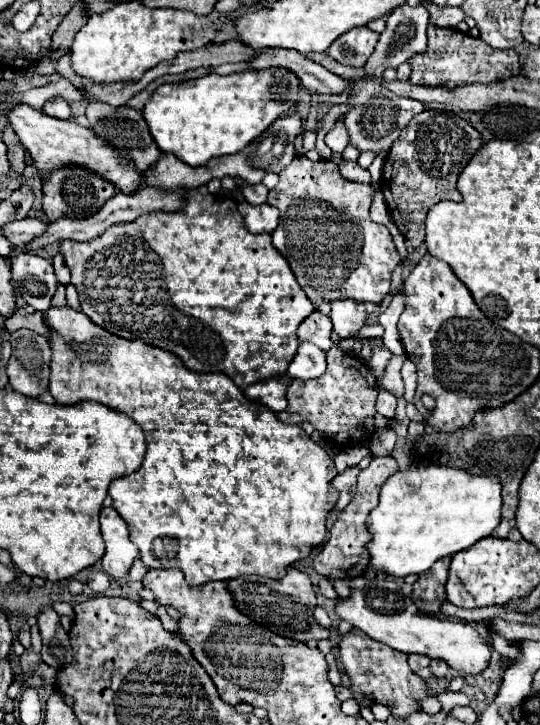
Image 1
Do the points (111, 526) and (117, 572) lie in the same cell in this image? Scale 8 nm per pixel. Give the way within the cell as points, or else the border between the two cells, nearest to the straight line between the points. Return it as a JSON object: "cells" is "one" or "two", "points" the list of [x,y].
{"cells":"one","points":[[111,536]]}

